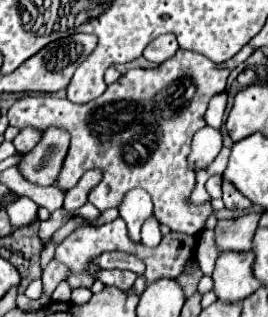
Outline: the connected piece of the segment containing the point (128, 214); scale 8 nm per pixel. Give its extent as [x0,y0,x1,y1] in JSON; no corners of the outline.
[120,189,154,241]

